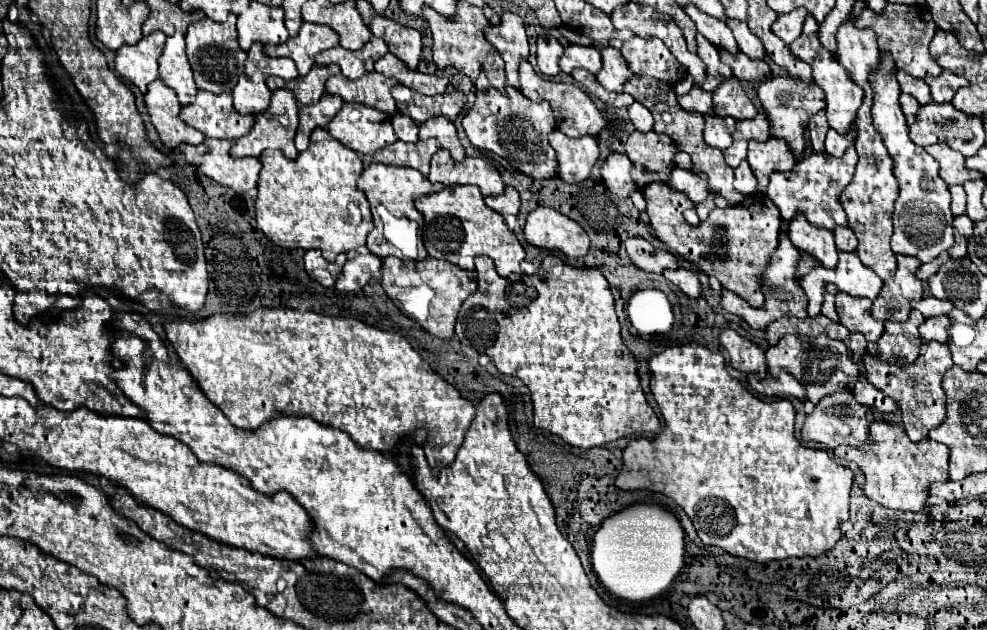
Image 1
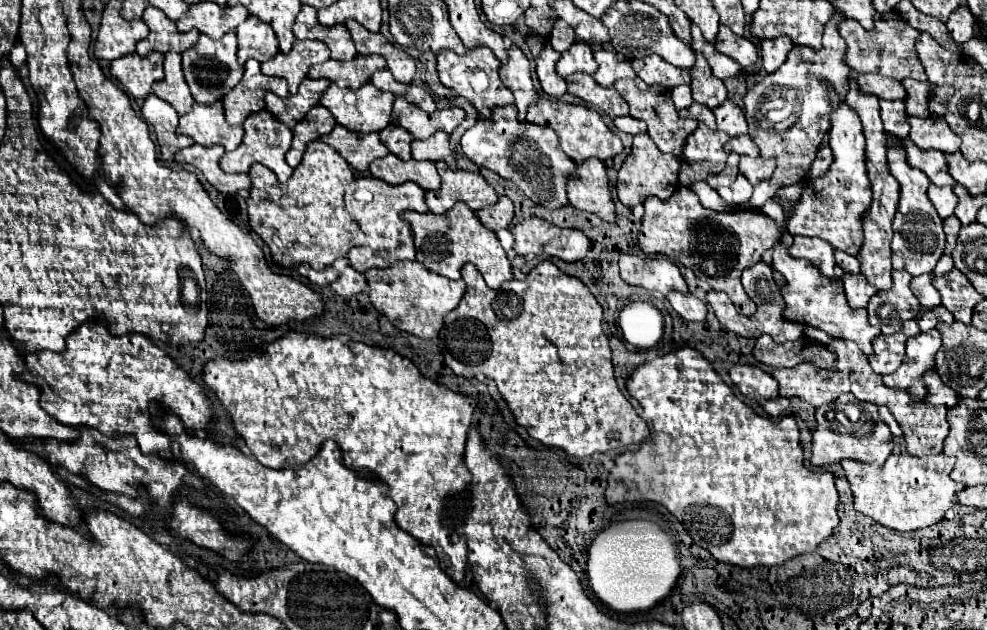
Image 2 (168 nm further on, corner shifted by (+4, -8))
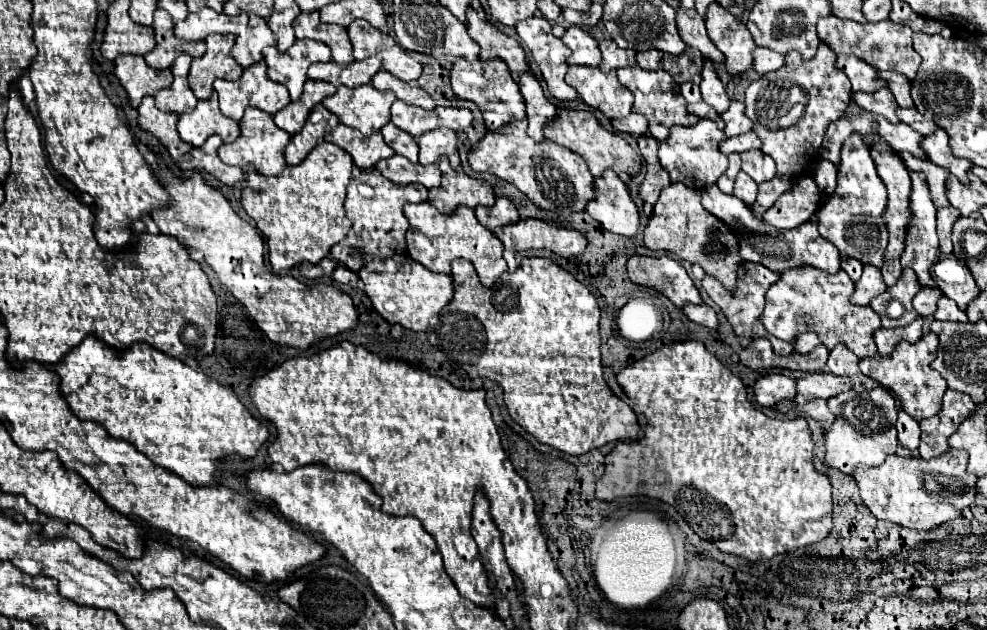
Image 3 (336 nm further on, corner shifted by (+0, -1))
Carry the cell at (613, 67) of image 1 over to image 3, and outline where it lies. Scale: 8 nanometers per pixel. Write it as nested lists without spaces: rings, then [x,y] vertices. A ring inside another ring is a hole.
[[[610,38],[600,42],[600,50],[602,50],[602,60],[600,60],[598,68],[602,72],[610,72],[610,70],[618,70],[618,68],[636,64],[636,52],[618,48],[616,42],[610,40]]]

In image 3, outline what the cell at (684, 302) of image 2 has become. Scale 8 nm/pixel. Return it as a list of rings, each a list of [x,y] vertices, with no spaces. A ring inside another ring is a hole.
[[[690,304],[690,306],[686,306],[684,314],[686,314],[692,322],[696,322],[696,324],[702,324],[702,326],[706,326],[706,328],[718,330],[716,312],[714,312],[714,308],[710,308],[710,306],[706,306],[706,304],[702,304],[702,306]]]

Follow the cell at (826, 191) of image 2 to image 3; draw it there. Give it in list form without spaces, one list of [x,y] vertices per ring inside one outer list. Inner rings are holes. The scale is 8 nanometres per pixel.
[[[850,136],[842,146],[842,162],[838,172],[836,194],[818,210],[818,230],[820,236],[832,242],[842,256],[856,258],[862,264],[882,266],[882,256],[888,246],[888,230],[882,220],[886,210],[886,188],[876,174],[874,160],[862,136]]]

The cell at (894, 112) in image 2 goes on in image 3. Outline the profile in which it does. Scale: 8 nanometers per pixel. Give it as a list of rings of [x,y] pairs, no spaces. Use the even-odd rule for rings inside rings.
[[[880,88],[874,94],[866,94],[866,92],[852,92],[852,102],[856,106],[860,106],[866,112],[874,112],[874,114],[882,114],[886,116],[890,122],[900,122],[896,116],[896,104],[894,104],[894,96],[890,96],[890,92],[886,92],[886,88]]]

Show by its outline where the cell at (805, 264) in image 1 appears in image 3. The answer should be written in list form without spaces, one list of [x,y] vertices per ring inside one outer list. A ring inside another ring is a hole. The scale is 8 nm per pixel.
[[[790,268],[784,270],[780,280],[768,290],[760,322],[770,336],[786,342],[796,340],[806,330],[816,332],[828,350],[832,350],[836,344],[846,344],[846,348],[850,348],[858,358],[872,356],[876,350],[872,334],[880,328],[880,316],[872,308],[852,304],[852,292],[854,282],[842,270],[830,276],[814,268]]]

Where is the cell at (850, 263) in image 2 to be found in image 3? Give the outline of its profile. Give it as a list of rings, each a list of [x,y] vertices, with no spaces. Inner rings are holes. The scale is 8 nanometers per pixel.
[[[842,258],[842,270],[856,282],[862,276],[862,264],[858,260],[850,260],[850,258]]]

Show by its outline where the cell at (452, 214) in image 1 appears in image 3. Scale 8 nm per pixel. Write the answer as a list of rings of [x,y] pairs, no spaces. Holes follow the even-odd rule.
[[[420,202],[420,204],[406,204],[404,216],[410,222],[410,228],[406,232],[408,254],[412,260],[420,262],[422,266],[430,268],[432,272],[450,274],[450,262],[454,258],[464,258],[464,260],[472,262],[480,282],[484,286],[492,286],[496,282],[496,278],[508,270],[506,262],[502,258],[502,252],[504,252],[502,242],[494,236],[492,230],[478,224],[472,208],[458,206],[456,212],[442,214],[432,204]]]

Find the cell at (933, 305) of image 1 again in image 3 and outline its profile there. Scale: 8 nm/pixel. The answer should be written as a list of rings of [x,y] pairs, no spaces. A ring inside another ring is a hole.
[[[942,296],[937,303],[936,314],[933,315],[936,320],[951,322],[968,322],[965,311],[960,310],[954,302],[950,302],[946,296]]]

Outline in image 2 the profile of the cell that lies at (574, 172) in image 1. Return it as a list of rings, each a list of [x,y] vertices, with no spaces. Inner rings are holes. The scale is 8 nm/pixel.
[[[586,159],[576,163],[578,177],[572,177],[566,185],[568,201],[580,209],[598,213],[602,219],[614,223],[614,203],[608,191],[606,167],[600,159]]]

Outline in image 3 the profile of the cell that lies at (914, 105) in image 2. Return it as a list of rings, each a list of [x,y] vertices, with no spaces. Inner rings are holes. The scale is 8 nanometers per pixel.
[[[880,72],[878,78],[888,82],[888,90],[894,94],[896,104],[900,108],[912,108],[914,102],[910,100],[910,80],[906,80],[906,76],[898,76],[894,72]]]

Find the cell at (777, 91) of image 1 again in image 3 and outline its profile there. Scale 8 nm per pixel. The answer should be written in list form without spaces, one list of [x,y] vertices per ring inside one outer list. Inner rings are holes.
[[[820,44],[818,54],[814,56],[814,60],[808,60],[808,62],[800,60],[798,52],[788,52],[782,68],[778,68],[776,72],[764,74],[760,80],[752,82],[746,88],[746,116],[754,120],[754,132],[762,140],[762,152],[774,158],[778,168],[776,176],[802,174],[808,168],[810,160],[818,154],[818,148],[822,146],[826,124],[846,114],[852,88],[850,88],[848,76],[834,68],[834,56],[836,54],[830,52],[826,44]]]

